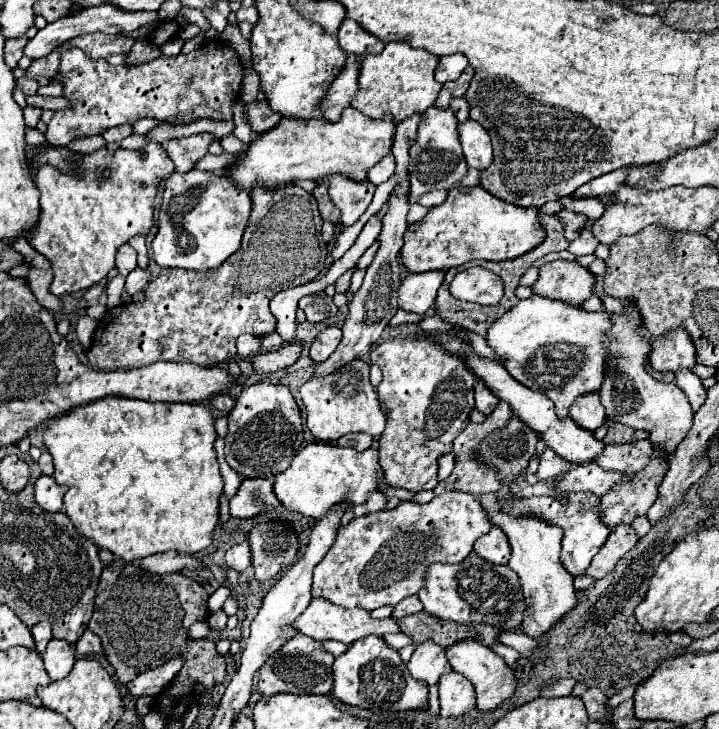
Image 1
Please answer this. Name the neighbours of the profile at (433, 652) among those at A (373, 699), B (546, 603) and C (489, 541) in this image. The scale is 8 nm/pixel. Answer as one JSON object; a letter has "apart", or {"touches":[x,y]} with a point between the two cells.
{"A":{"touches":[413,676]},"B":"apart","C":"apart"}

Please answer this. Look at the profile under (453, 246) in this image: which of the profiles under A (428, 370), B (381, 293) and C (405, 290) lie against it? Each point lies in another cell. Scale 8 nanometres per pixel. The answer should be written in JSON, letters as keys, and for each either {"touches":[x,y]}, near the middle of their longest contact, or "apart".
{"A":"apart","B":{"touches":[403,243]},"C":{"touches":[427,271]}}

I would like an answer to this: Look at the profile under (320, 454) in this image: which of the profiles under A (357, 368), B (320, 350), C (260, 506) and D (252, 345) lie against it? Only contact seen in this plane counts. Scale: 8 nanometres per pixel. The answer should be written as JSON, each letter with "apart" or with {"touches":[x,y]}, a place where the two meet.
{"A":{"touches":[325,441]},"B":"apart","C":{"touches":[274,492]},"D":"apart"}

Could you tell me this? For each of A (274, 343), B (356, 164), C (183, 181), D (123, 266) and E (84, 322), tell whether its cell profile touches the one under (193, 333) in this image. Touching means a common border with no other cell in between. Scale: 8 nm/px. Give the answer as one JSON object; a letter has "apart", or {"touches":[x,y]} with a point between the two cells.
{"A":{"touches":[267,333]},"B":{"touches":[272,186]},"C":{"touches":[228,256]},"D":"apart","E":{"touches":[93,336]}}

